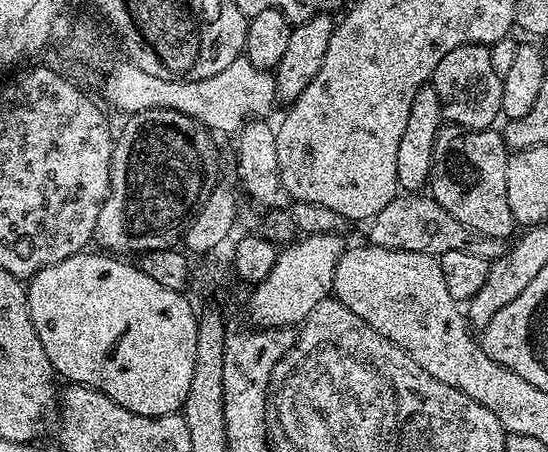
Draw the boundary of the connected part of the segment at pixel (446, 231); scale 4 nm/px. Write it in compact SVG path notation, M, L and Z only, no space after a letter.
M398 194L373 217L369 227L370 243L379 245L380 248L426 253L436 258L451 250L458 250L492 262L501 257L508 248L506 241L480 234L465 223L459 222L454 215L448 214L436 199L425 194Z

